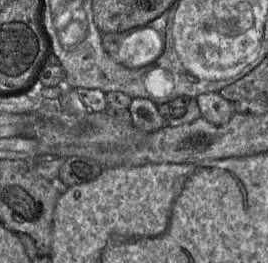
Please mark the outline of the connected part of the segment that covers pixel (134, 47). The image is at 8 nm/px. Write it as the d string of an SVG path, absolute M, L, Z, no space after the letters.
M144 28L126 36L118 49L117 61L128 68L140 68L155 61L163 52L160 33Z

